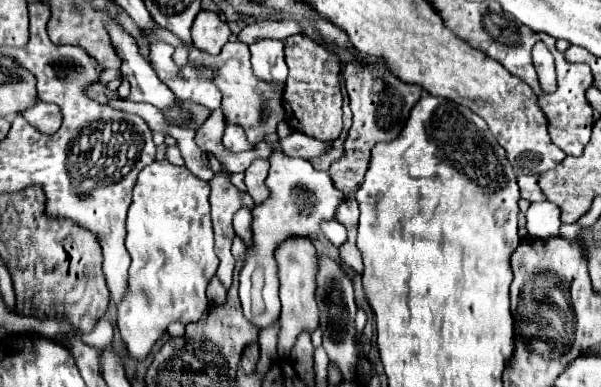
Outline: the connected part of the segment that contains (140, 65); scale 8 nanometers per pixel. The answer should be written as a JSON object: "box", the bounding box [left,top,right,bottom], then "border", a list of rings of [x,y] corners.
{"box":[105,20,193,128],"border":[[[107,20],[107,22],[105,22],[105,30],[107,30],[107,34],[111,36],[111,42],[113,42],[113,48],[115,48],[117,56],[121,58],[121,76],[123,76],[125,80],[129,80],[129,84],[131,84],[131,96],[129,96],[129,100],[133,100],[133,102],[147,102],[147,104],[153,104],[155,108],[159,108],[167,126],[173,126],[173,128],[187,128],[187,126],[191,124],[191,116],[193,116],[193,114],[191,114],[189,110],[185,110],[185,108],[183,108],[183,100],[177,98],[177,96],[173,94],[173,90],[169,90],[169,86],[165,86],[165,84],[157,78],[157,74],[155,74],[155,70],[151,68],[149,60],[147,60],[145,56],[141,56],[139,46],[137,46],[137,40],[121,26],[119,20]]]}

